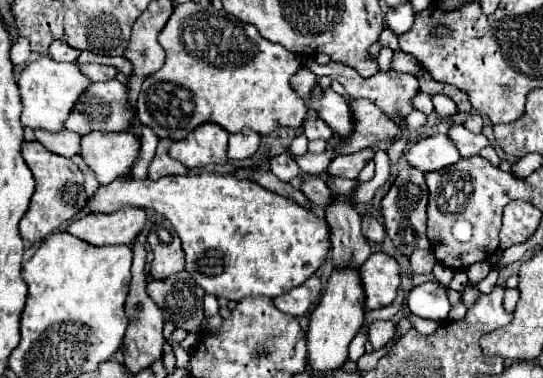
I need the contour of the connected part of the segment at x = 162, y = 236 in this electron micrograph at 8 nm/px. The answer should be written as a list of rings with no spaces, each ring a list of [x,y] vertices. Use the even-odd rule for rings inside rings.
[[[165,218],[157,220],[151,226],[147,240],[153,250],[153,262],[151,262],[153,278],[165,278],[185,268],[185,252],[169,220]]]

